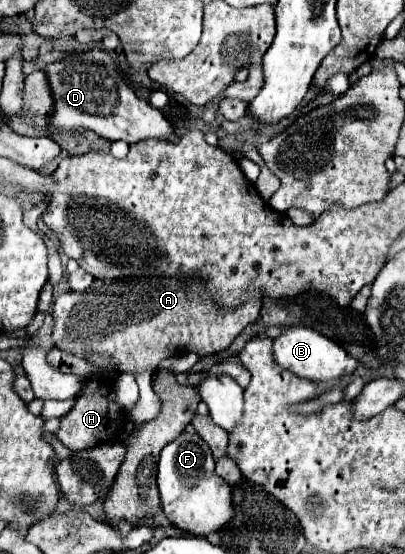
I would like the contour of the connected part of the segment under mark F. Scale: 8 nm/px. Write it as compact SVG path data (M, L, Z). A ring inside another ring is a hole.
M184 431L162 449L158 463L158 489L168 521L192 535L208 535L218 531L234 515L230 485L214 471L212 451L196 433Z

